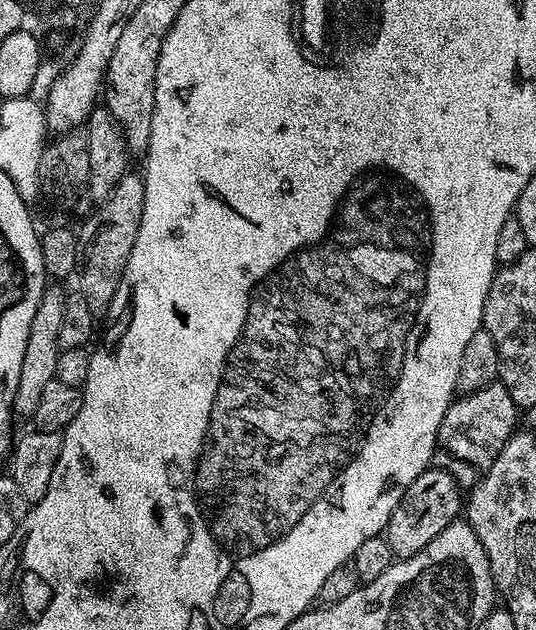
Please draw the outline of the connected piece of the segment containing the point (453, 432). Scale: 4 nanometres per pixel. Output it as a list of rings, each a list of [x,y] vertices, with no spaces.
[[[495,381],[490,386],[479,388],[470,394],[461,394],[450,402],[437,433],[438,443],[453,459],[447,463],[447,469],[454,478],[464,480],[468,476],[468,466],[474,466],[477,472],[491,468],[491,464],[503,452],[503,444],[518,429],[517,414],[519,407],[511,400],[511,392]]]

